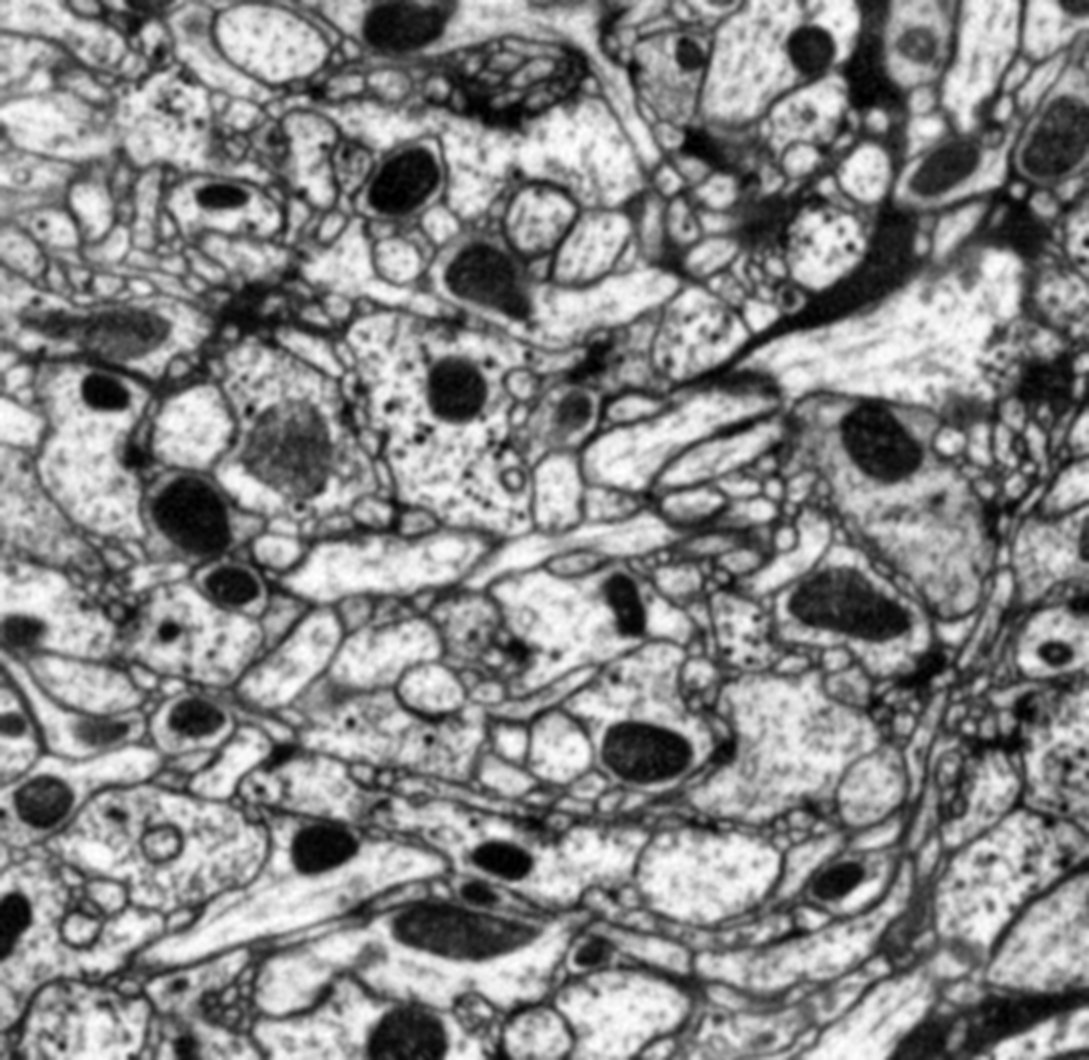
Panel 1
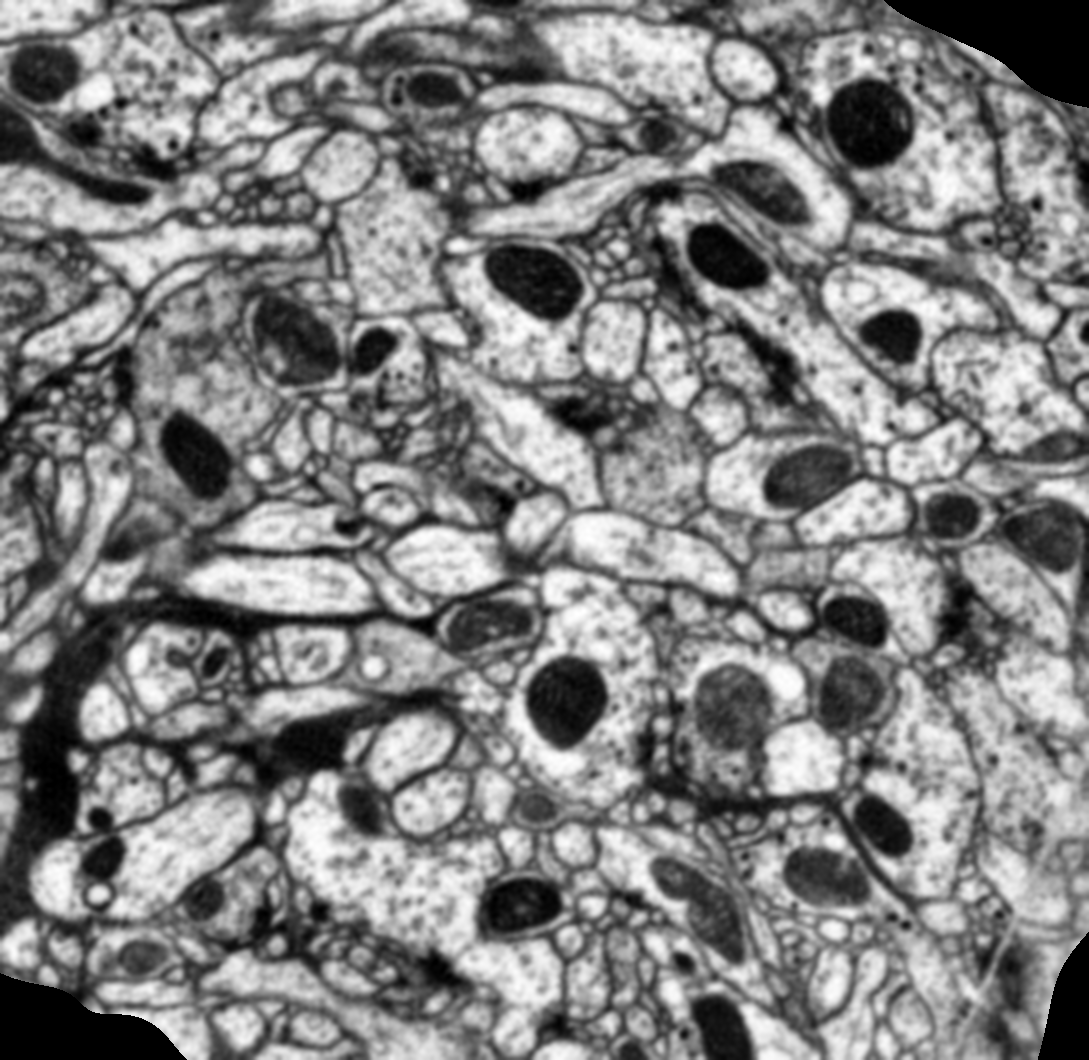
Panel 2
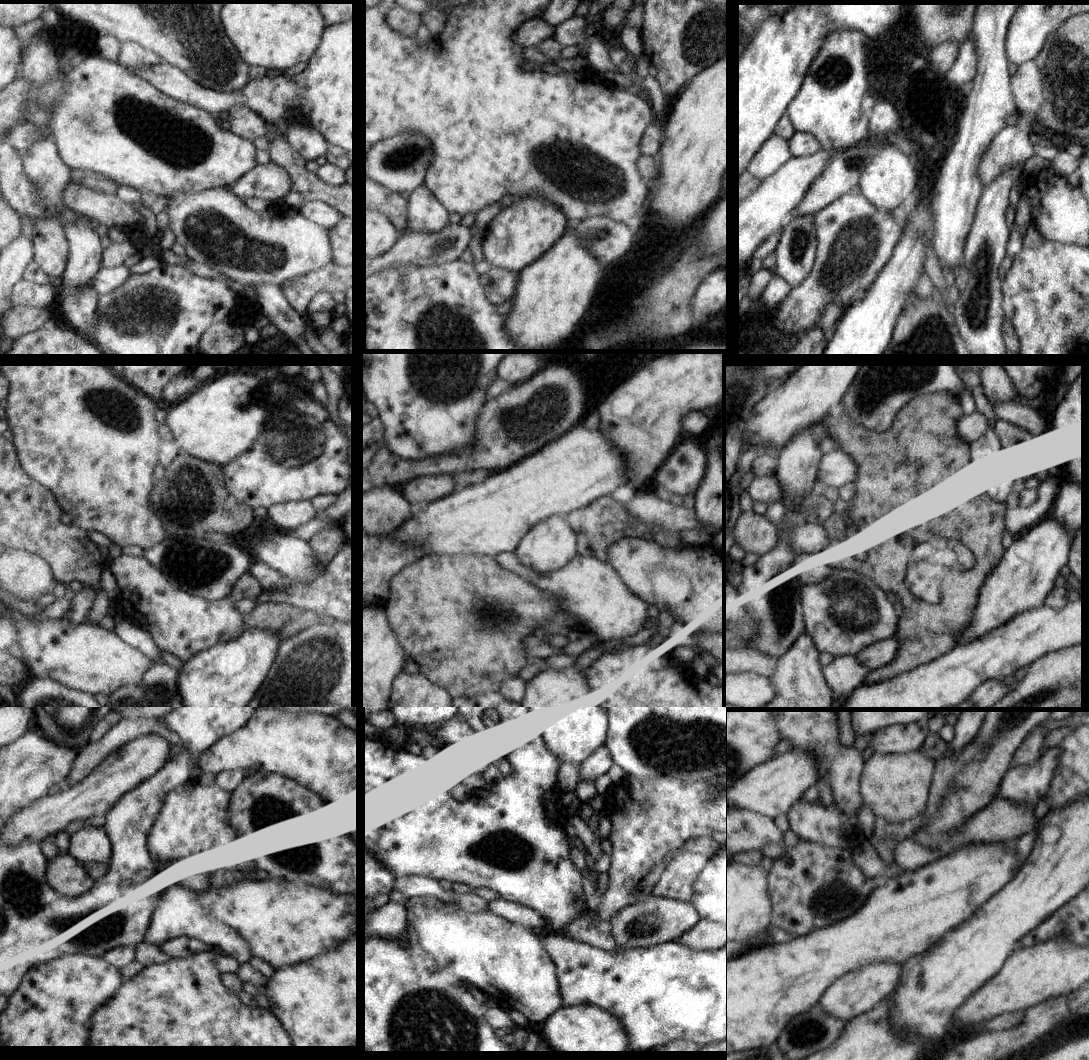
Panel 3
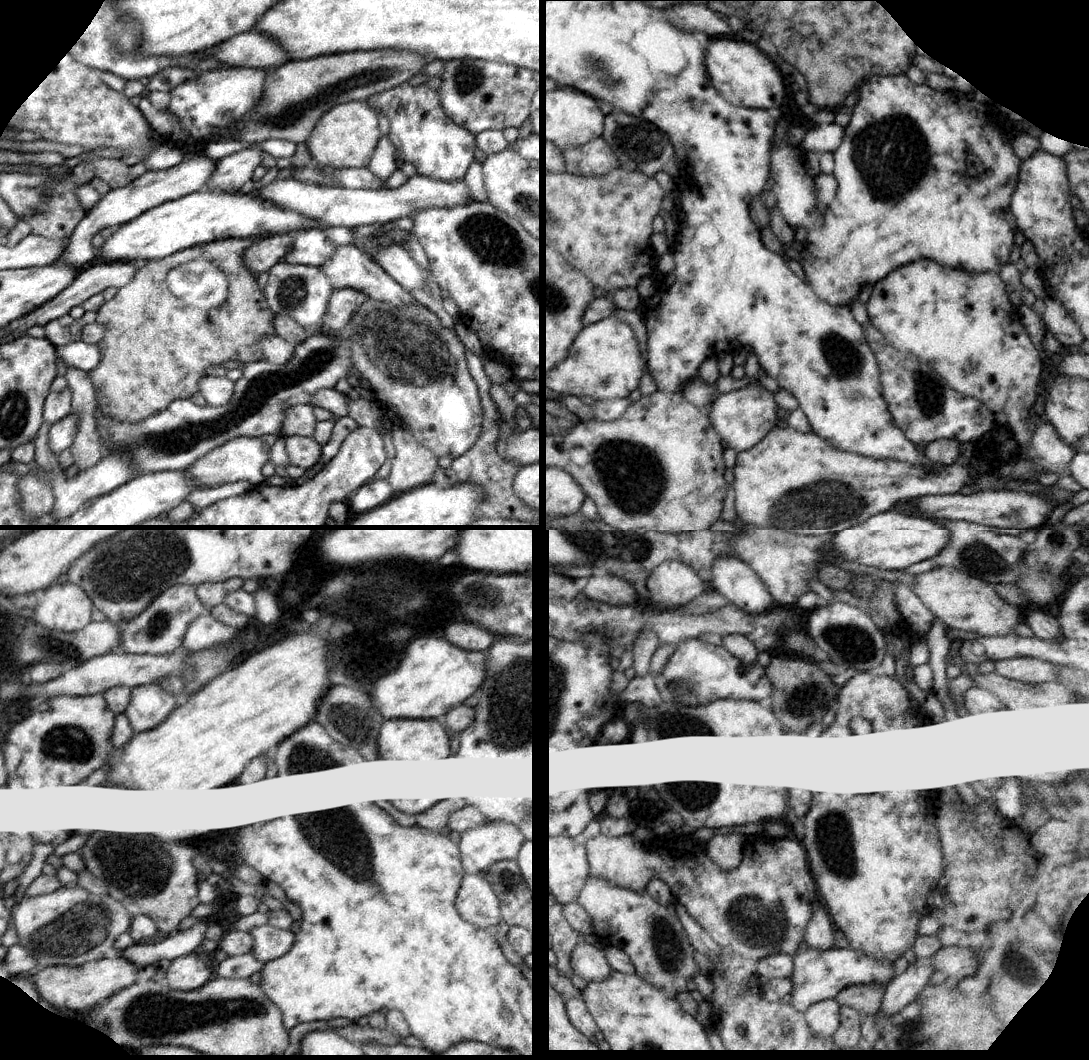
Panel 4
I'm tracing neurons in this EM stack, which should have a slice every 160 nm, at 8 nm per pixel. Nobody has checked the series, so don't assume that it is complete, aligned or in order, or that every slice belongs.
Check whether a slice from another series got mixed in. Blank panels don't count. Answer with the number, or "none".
none

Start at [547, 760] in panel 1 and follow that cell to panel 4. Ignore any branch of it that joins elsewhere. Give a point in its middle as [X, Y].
[604, 360]

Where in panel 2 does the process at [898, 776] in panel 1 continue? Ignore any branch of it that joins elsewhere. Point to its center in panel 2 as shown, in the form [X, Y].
[340, 166]

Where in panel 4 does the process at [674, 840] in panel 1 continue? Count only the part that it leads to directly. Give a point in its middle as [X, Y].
[565, 116]

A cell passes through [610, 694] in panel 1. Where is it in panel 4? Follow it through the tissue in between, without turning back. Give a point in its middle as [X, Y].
[517, 294]

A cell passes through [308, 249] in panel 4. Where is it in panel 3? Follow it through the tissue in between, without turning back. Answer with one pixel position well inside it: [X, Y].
[843, 674]

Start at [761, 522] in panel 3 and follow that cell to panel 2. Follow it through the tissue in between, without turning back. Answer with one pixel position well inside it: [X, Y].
[353, 440]

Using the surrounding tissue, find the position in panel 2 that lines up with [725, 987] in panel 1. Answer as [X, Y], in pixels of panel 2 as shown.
[570, 39]

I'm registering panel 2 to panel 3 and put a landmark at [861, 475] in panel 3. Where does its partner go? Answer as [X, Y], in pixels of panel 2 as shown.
[221, 446]

